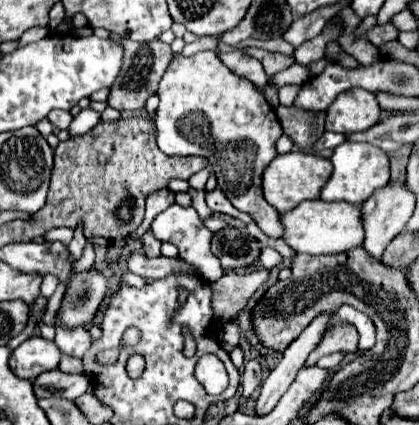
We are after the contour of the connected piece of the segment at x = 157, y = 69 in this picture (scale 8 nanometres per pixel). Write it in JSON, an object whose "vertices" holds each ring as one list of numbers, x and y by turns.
{"vertices":[[111,35,111,39,119,41,123,45,125,61,123,61,119,77,115,79,115,83,111,87,107,103,109,103,109,107,113,107,117,111,141,111,145,107,147,99,157,91,157,83,163,77,163,73,171,61,173,51,167,43,161,43,159,39,149,41,149,43,135,43,135,41,119,39,115,35]]}

